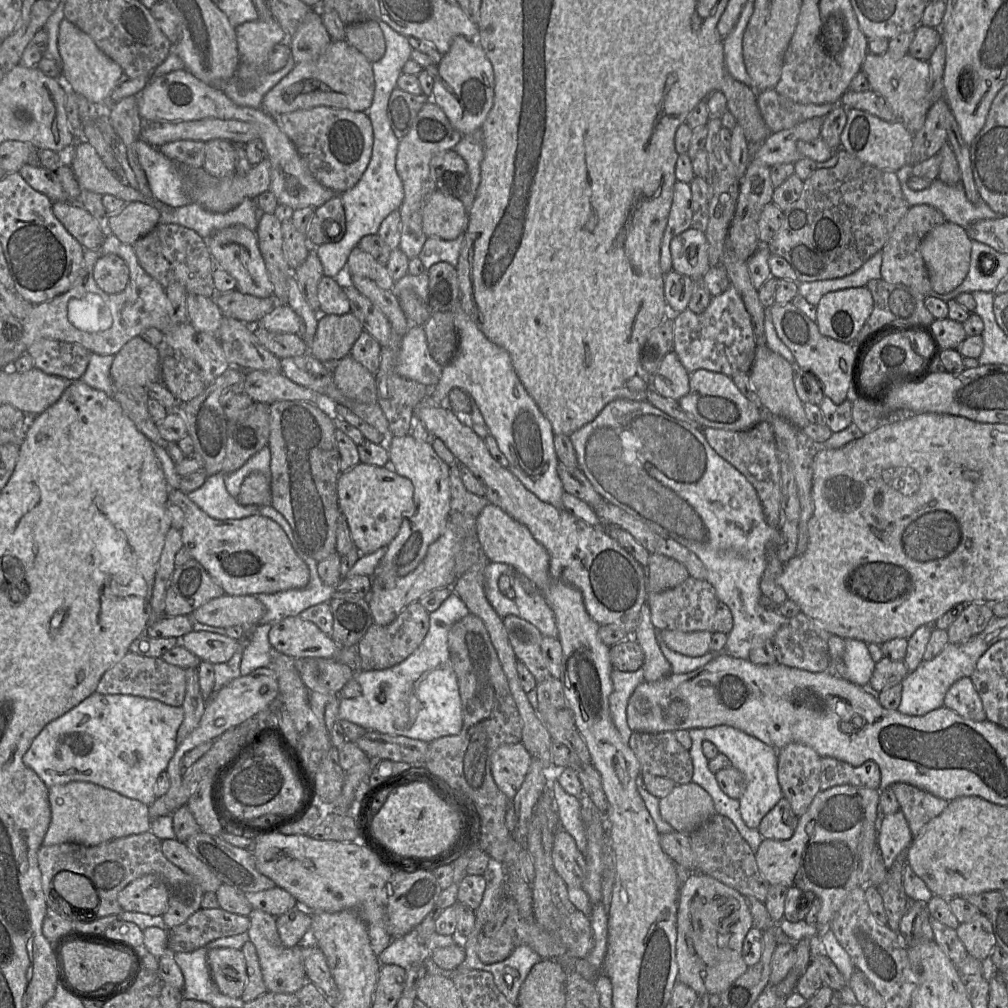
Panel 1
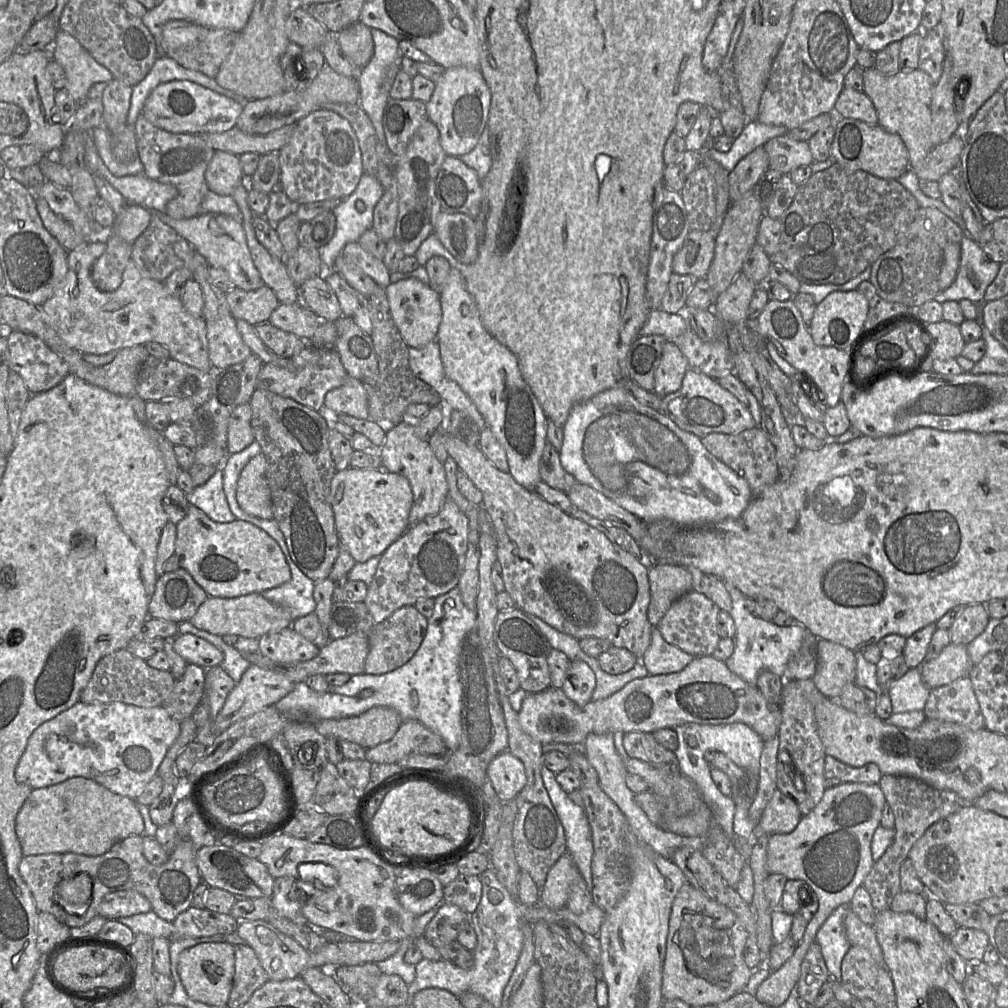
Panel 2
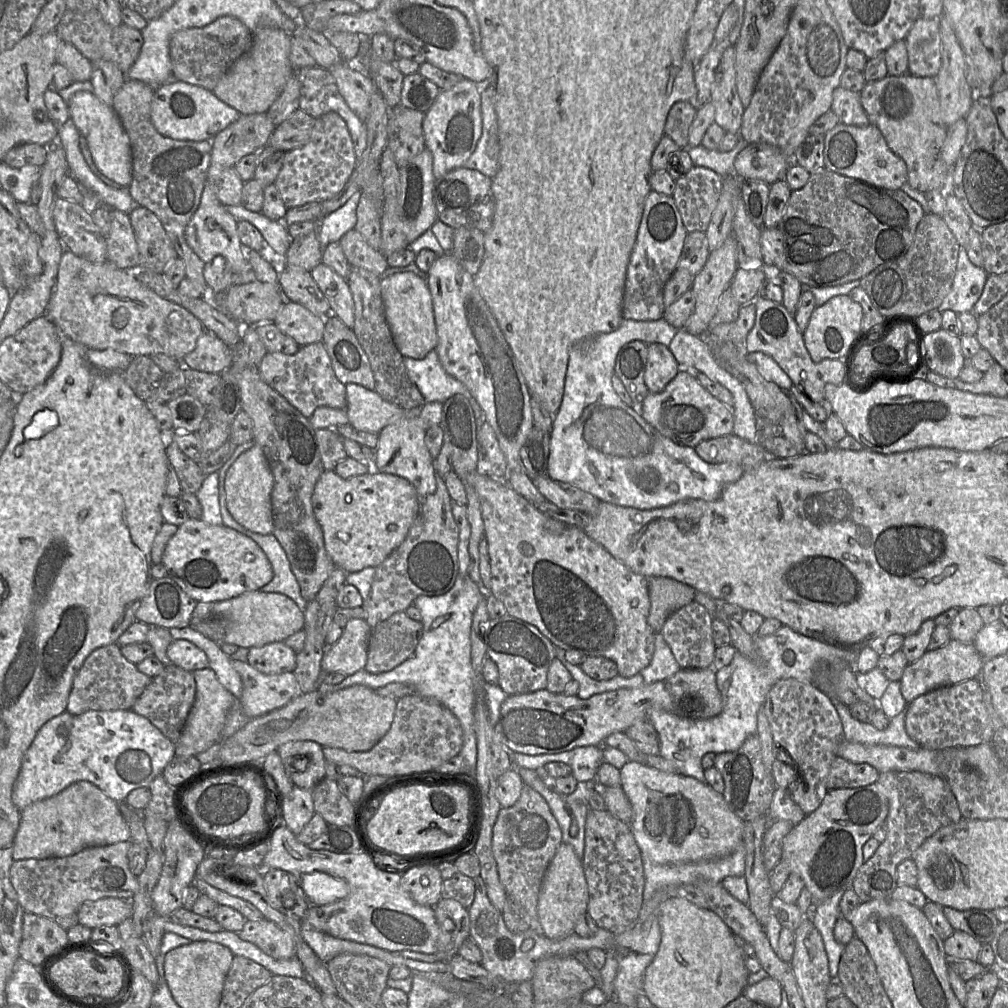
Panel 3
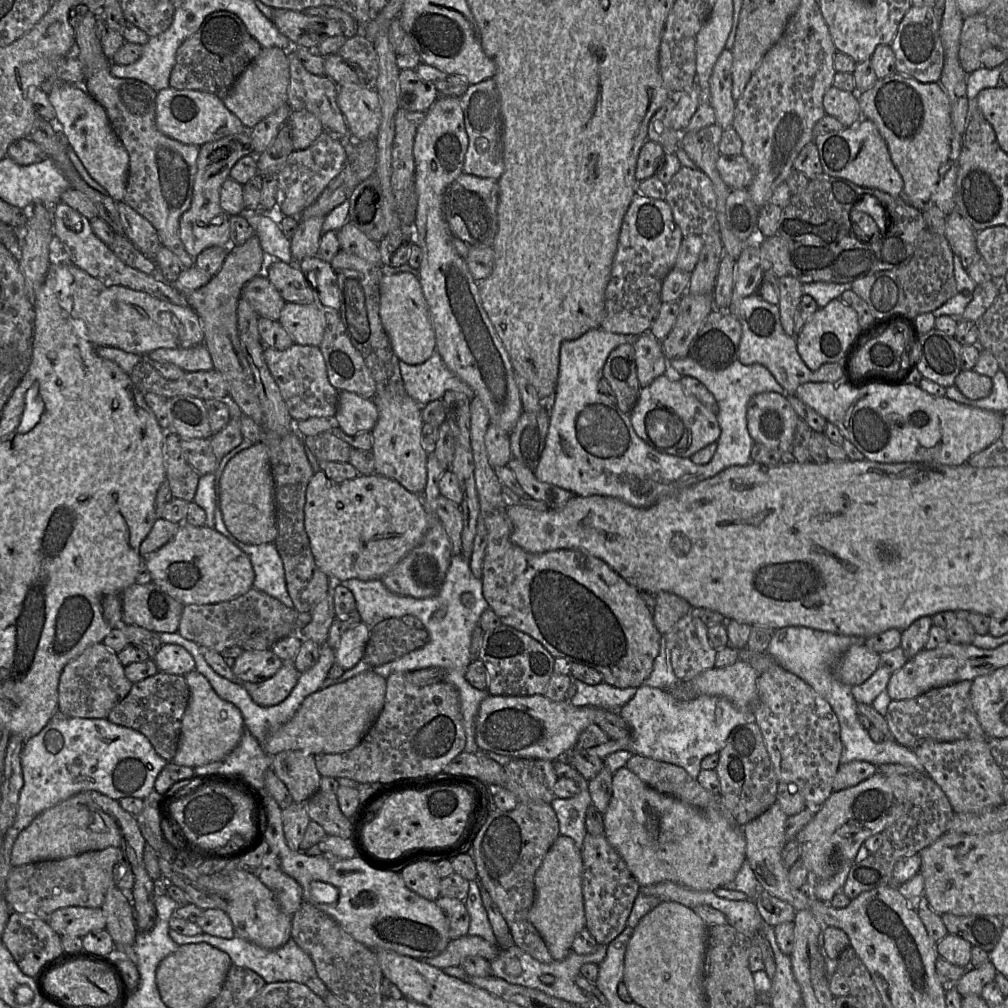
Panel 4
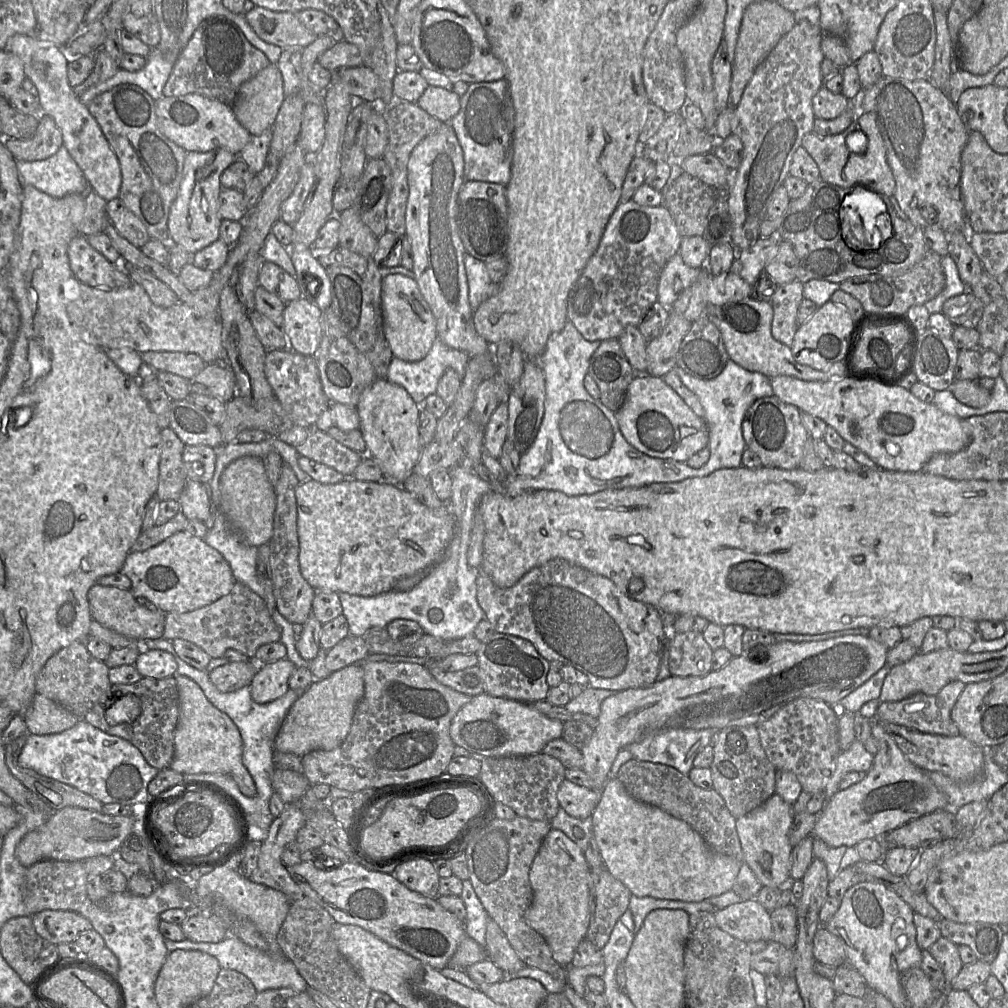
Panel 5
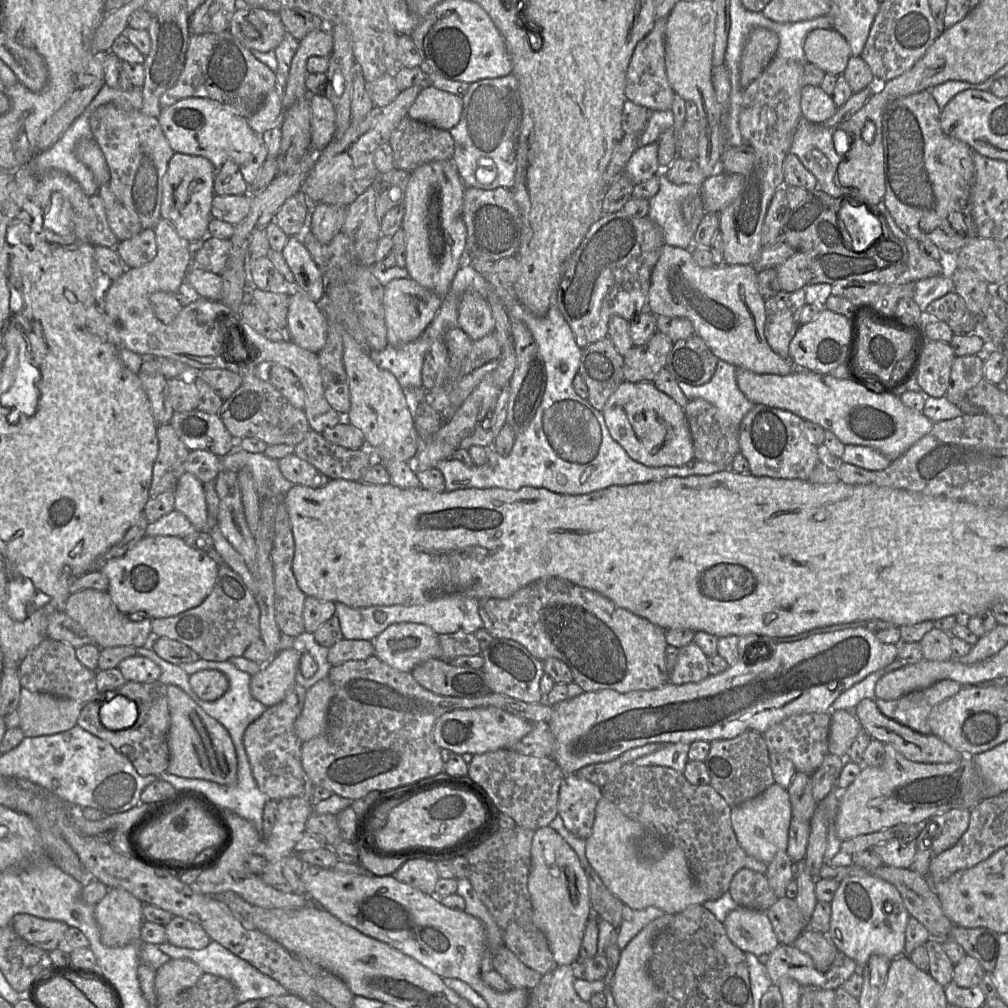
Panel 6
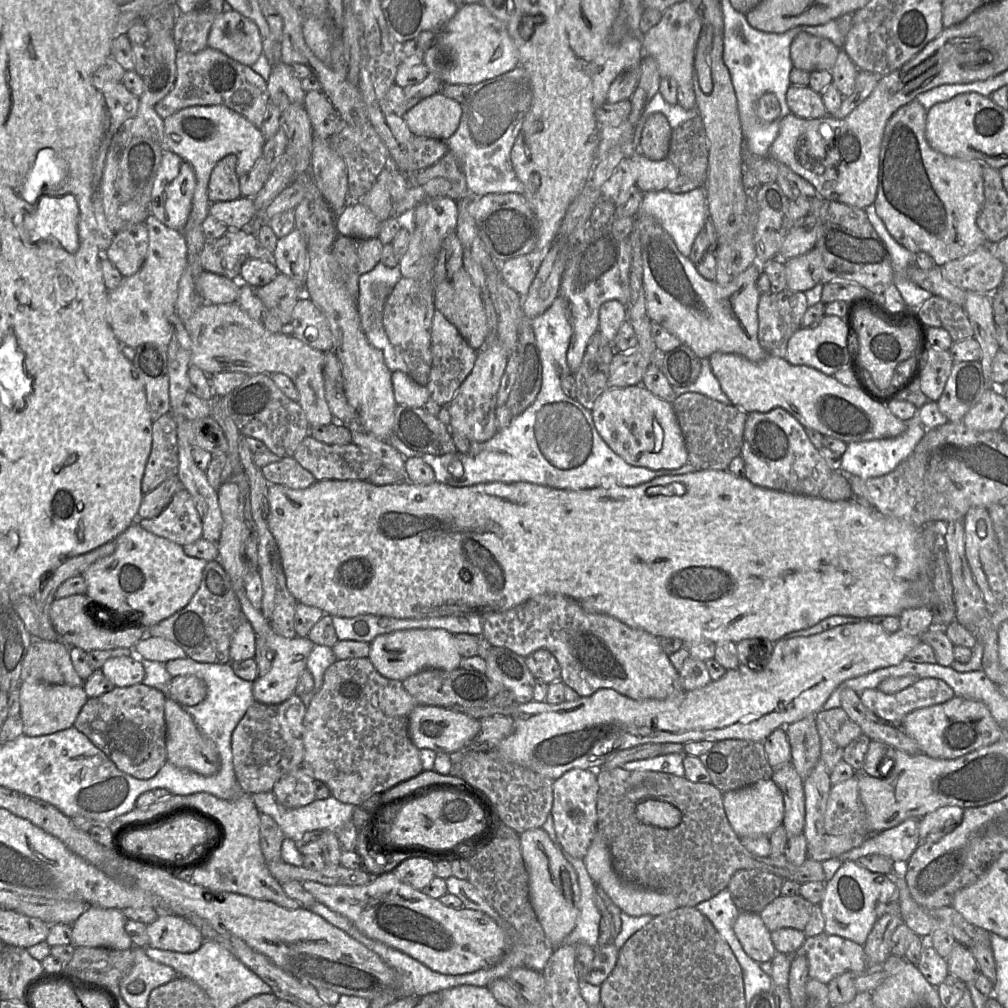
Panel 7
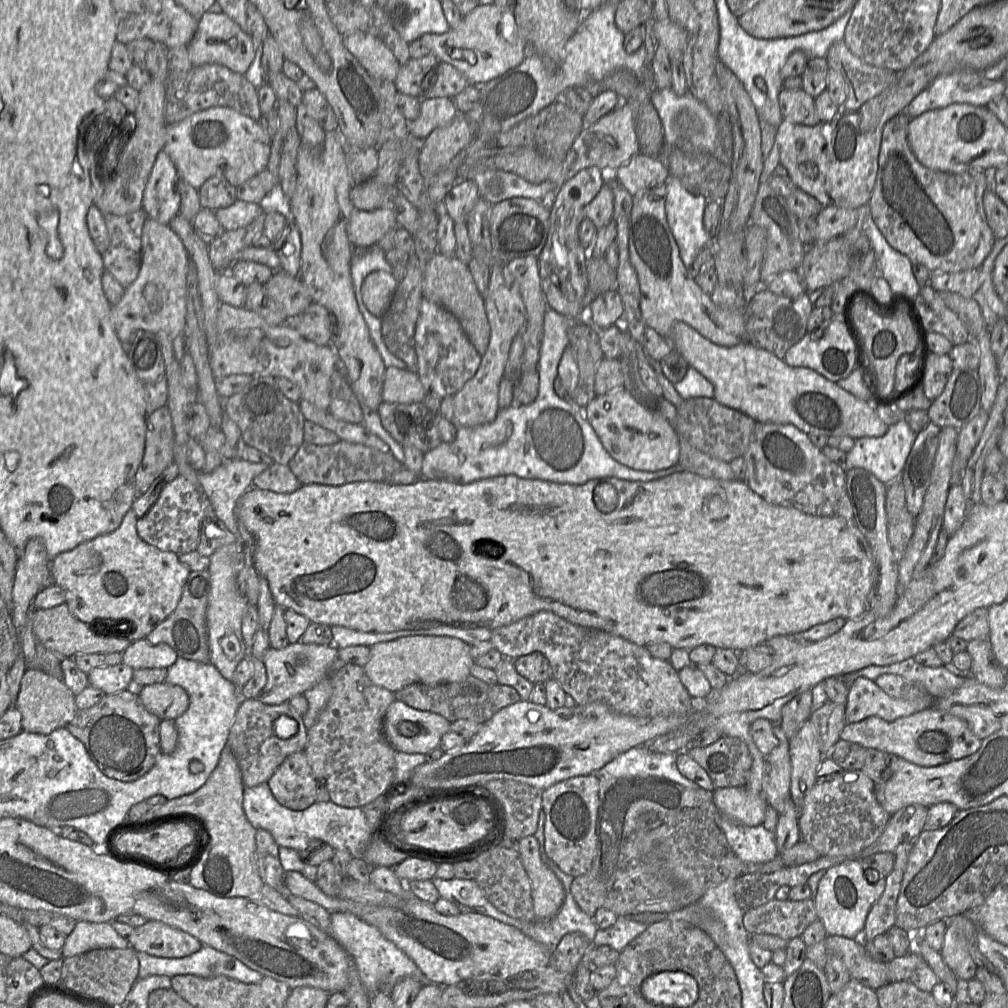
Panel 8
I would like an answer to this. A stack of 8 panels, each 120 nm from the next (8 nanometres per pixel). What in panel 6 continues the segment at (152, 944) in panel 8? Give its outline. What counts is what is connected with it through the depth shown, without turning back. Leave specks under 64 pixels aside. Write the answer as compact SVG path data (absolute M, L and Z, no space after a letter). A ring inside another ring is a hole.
M174 916L165 932L167 943L180 948L202 950L212 941L200 925L182 917Z

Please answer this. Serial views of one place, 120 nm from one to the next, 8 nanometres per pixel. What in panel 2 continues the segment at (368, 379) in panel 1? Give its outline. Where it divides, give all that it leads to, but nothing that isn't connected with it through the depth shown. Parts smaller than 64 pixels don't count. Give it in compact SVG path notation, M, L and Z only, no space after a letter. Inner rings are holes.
M347 377L341 386L326 394L324 408L334 414L368 419L367 387L360 380Z

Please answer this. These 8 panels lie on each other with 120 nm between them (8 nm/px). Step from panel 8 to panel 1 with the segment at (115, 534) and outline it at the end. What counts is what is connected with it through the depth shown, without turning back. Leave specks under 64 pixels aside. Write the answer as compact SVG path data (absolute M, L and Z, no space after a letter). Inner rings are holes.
M170 489L168 499L185 514L181 537L191 558L197 560L229 595L257 595L305 587L310 578L302 559L274 520L259 514L241 519L210 517L180 489Z

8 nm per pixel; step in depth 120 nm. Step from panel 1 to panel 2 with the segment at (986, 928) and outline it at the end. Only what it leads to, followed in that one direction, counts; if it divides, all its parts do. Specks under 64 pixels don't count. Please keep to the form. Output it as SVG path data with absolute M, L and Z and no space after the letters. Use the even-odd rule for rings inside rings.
M958 927L949 940L956 952L969 963L981 962L989 944L986 931L964 927Z

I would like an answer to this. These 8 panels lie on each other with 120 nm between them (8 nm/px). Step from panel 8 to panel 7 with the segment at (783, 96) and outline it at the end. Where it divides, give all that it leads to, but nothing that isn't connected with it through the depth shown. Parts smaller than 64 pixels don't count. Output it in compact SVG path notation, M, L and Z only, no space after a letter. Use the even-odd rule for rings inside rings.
M791 84L786 93L786 102L790 112L804 119L819 119L829 115L821 94L809 86Z

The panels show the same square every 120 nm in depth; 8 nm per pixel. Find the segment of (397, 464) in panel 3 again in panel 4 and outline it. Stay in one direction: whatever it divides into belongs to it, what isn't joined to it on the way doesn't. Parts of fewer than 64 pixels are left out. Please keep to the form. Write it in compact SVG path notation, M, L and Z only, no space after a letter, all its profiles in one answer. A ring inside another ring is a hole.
M375 395L372 399L378 409L378 420L371 431L373 438L375 473L393 479L408 491L421 494L427 483L428 453L421 442L423 421L421 405L409 395L385 399Z

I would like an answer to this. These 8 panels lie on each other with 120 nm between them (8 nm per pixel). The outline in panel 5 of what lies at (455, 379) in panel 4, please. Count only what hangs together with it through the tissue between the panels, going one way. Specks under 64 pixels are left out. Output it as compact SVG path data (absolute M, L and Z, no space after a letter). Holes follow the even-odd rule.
M437 336L422 360L408 362L393 357L387 379L402 386L417 404L423 405L429 395L436 394L439 380L447 369L454 369L460 378L463 377L469 358L468 354L449 347Z

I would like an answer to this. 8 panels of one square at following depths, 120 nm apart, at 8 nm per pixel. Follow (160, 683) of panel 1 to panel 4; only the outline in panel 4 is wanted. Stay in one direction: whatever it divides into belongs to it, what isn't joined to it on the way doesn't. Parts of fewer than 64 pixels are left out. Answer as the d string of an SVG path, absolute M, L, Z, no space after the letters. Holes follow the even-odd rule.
M96 643L86 648L79 656L64 667L58 684L58 711L64 716L74 718L107 718L110 710L131 690L133 683L125 676L124 665L117 653L103 643Z

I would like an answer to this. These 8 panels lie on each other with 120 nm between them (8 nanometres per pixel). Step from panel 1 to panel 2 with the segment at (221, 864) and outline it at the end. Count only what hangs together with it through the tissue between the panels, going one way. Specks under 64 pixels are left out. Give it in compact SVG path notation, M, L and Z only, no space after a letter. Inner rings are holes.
M216 843L200 848L196 852L195 862L202 882L209 887L219 888L234 894L237 900L271 897L272 895L275 879L258 859L249 858L230 847Z

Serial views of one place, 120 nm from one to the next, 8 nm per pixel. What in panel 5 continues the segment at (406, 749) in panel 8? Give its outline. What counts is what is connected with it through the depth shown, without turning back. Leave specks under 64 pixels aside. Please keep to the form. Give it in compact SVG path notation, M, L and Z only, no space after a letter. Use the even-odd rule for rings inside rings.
M485 692L474 696L455 715L450 736L456 746L485 757L527 756L542 753L548 742L562 737L563 724L542 714L531 703Z

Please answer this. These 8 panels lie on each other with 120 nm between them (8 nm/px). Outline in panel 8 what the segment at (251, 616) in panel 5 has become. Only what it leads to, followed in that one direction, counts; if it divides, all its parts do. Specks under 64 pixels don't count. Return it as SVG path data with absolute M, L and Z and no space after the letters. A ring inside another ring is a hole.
M208 569L190 572L184 586L181 598L175 610L147 636L146 640L155 645L168 644L178 657L188 660L209 663L210 649L206 625L206 609L211 590L210 573Z

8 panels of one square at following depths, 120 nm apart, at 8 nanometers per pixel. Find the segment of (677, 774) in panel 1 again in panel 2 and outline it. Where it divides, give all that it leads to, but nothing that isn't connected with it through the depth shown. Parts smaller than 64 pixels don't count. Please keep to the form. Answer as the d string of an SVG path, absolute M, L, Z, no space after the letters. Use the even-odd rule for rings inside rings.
M649 732L625 733L623 746L630 758L639 759L653 768L670 774L680 774L679 761L674 753L660 745Z

